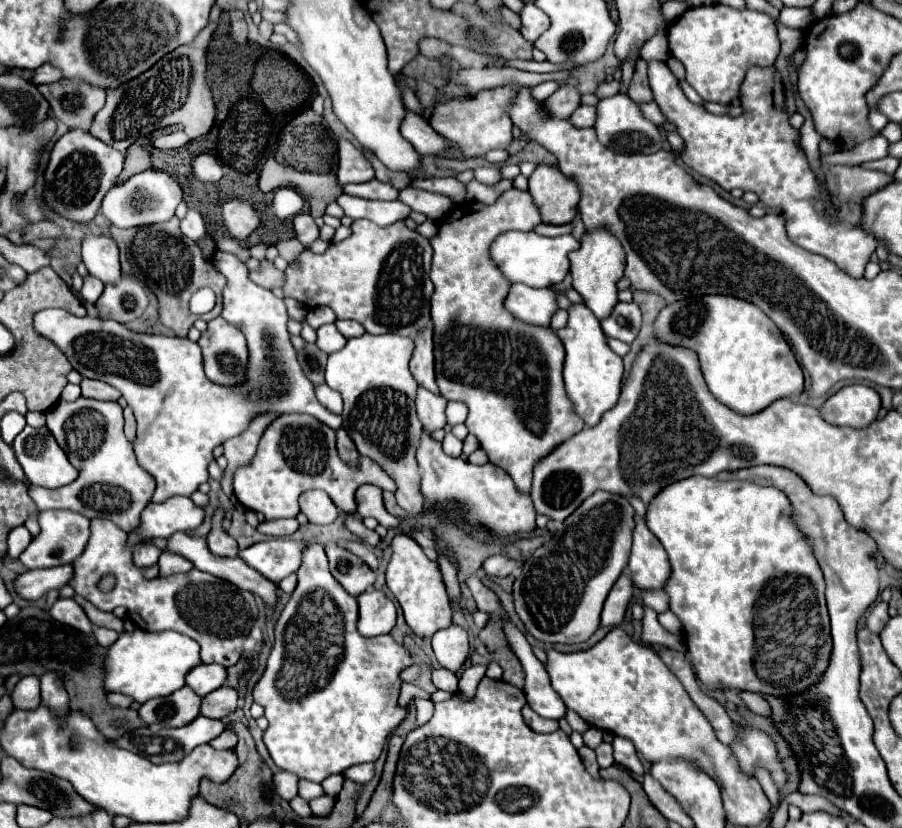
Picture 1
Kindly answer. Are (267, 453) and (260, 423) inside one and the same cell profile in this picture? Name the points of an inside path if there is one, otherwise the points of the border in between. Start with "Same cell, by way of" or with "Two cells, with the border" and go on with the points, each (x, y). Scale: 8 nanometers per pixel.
Two cells, with the border (238, 505), (233, 490), (234, 471), (238, 467), (252, 461), (261, 436), (264, 434), (266, 427), (277, 417), (277, 414)

